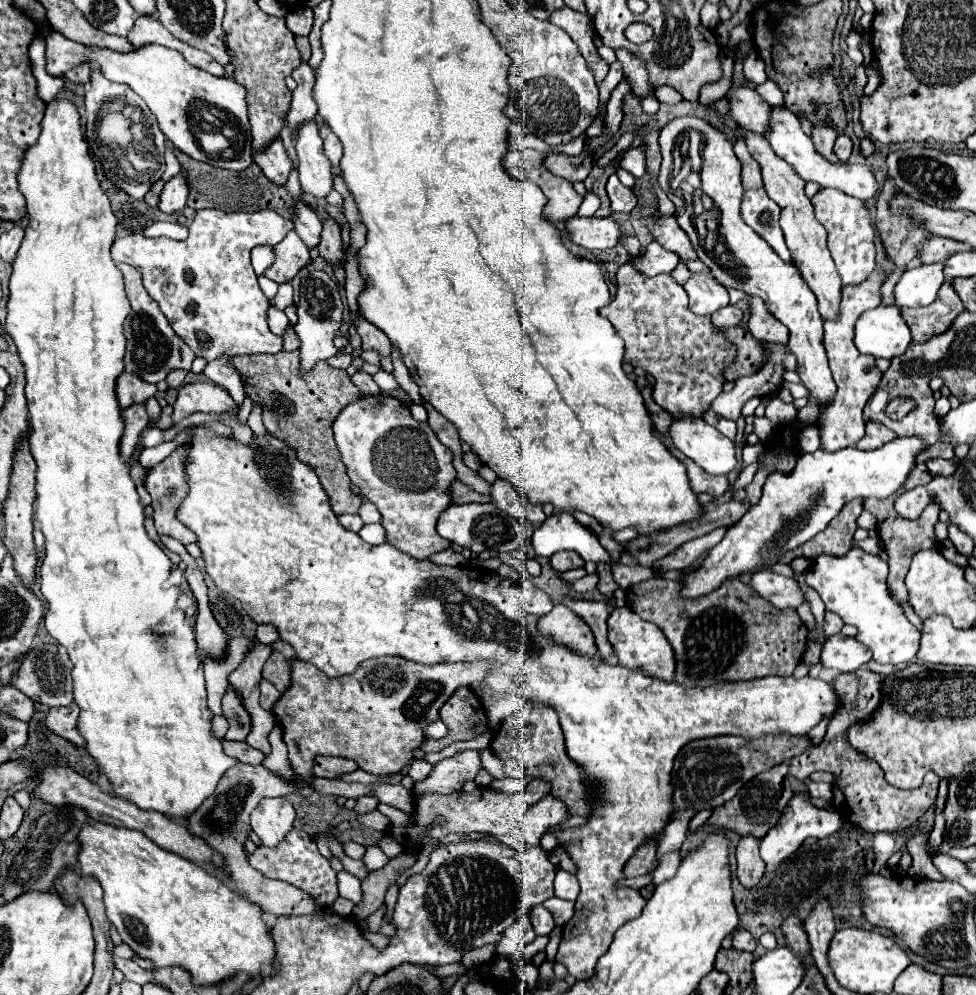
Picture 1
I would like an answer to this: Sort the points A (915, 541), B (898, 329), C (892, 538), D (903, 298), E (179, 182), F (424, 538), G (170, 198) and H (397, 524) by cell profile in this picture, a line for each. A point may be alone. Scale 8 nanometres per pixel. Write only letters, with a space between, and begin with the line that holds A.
A C
B
D
E G
F H

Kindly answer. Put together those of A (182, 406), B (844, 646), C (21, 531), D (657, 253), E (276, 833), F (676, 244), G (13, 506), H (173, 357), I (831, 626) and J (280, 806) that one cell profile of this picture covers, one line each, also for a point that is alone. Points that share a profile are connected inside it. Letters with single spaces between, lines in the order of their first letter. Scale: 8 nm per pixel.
A
B
C G
D
E J
F
H
I

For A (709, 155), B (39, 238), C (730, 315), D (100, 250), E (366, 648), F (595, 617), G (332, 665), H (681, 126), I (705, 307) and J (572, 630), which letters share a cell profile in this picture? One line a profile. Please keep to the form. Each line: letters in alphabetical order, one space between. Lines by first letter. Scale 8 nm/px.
A H
B D
C
E G
F
I
J

